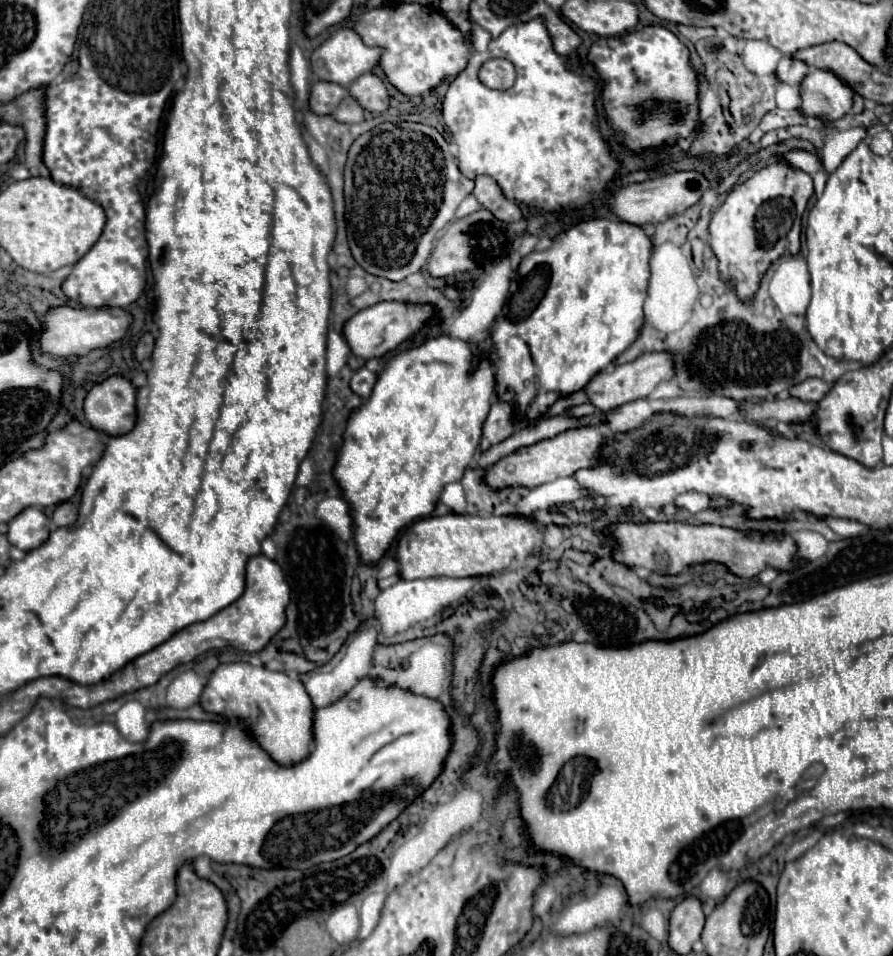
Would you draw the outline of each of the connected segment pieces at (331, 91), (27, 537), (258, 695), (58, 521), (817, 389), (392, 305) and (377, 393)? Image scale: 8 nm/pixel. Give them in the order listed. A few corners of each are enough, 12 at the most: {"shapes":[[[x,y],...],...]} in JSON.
{"shapes":[[[331,82],[311,86],[309,108],[327,116],[347,96],[347,88]],[[25,508],[9,522],[9,542],[23,552],[49,538],[47,516]],[[219,664],[199,704],[239,716],[277,762],[309,754],[301,680]],[[63,502],[53,512],[55,526],[77,520],[77,506]],[[817,378],[793,386],[791,396],[819,402],[829,384]],[[379,302],[345,322],[351,352],[381,358],[435,324],[429,304]],[[397,352],[333,470],[365,564],[479,450],[495,370]]]}

